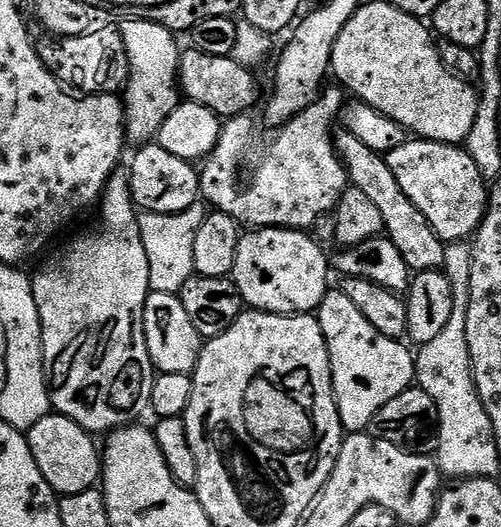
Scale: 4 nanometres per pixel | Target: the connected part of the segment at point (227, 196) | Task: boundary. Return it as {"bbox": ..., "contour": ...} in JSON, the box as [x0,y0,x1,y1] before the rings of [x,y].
{"bbox":[199,88,349,230],"contour":[[[324,88],[310,107],[301,111],[284,125],[274,130],[275,138],[267,145],[251,189],[235,189],[235,168],[247,157],[255,125],[250,116],[232,117],[219,130],[217,147],[202,162],[199,191],[202,200],[212,210],[229,215],[240,227],[256,229],[310,230],[318,217],[334,214],[335,204],[349,188],[347,169],[335,152],[333,130],[345,106],[342,88]]]}

